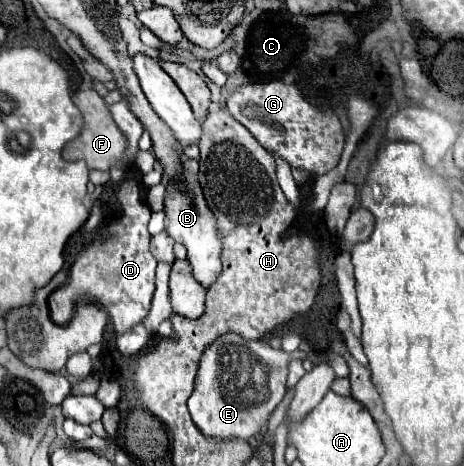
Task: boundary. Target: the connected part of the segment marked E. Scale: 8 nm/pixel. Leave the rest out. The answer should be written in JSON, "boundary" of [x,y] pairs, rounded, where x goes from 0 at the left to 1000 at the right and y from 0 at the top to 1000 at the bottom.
{"boundary":[[[485,717],[468,725],[450,747],[442,747],[433,773],[429,773],[429,794],[420,811],[420,837],[407,854],[407,884],[425,918],[442,936],[468,936],[468,940],[524,940],[541,944],[563,914],[580,901],[584,884],[593,871],[610,858],[614,850],[614,820],[619,820],[619,785],[631,773],[627,760],[614,751],[588,751],[575,734],[567,730],[528,730],[515,717]]]}

